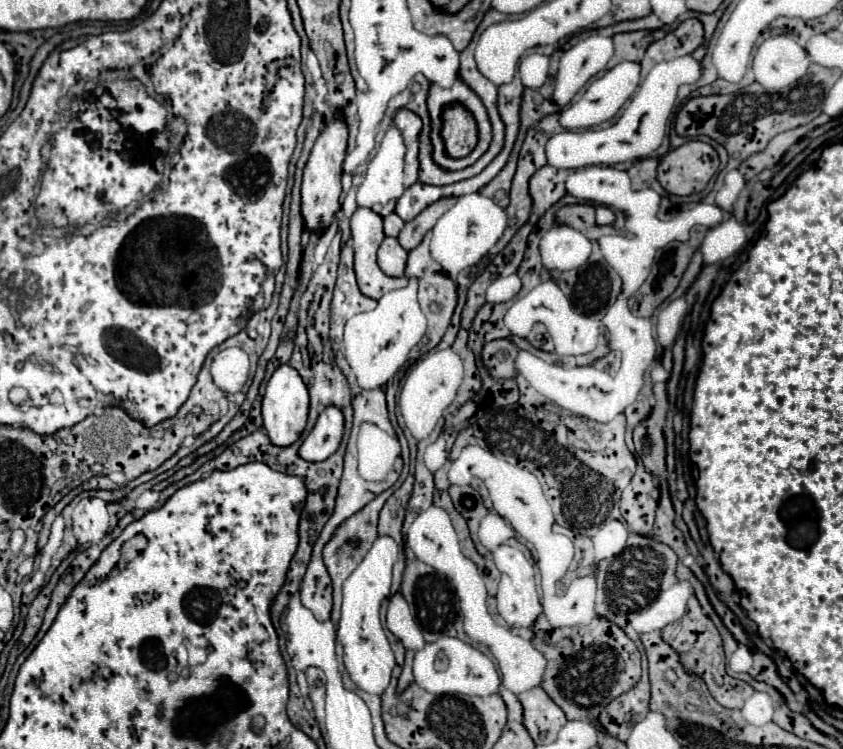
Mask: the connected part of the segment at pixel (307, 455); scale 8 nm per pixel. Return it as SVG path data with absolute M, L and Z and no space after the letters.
M327 406L325 412L319 414L311 434L303 440L299 456L307 462L327 460L339 448L341 438L343 438L343 414L335 406Z

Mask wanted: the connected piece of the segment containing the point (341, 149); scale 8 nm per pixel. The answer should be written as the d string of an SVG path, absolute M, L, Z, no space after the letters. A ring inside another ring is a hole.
M333 114L333 120L321 130L319 138L315 140L315 146L311 150L311 156L307 160L307 166L303 170L303 188L301 188L301 212L305 218L305 228L317 234L323 234L327 226L333 222L335 210L339 210L341 202L341 164L345 160L347 150L347 124Z

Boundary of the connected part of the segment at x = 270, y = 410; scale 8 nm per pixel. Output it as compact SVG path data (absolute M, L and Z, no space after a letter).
M289 364L277 366L271 380L267 382L267 390L263 396L263 426L265 426L271 442L275 446L293 444L301 436L301 432L307 424L307 410L309 410L309 392L307 392L307 386L303 384L299 372Z

